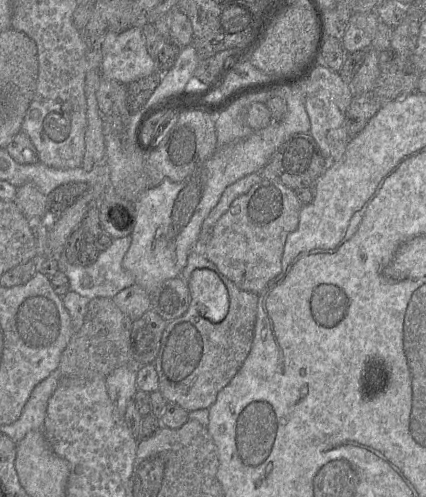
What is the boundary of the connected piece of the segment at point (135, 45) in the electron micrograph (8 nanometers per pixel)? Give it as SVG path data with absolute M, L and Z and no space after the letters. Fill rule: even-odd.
M130 27L122 32L108 33L101 41L99 72L102 77L128 85L156 71L157 61L147 51L141 28Z

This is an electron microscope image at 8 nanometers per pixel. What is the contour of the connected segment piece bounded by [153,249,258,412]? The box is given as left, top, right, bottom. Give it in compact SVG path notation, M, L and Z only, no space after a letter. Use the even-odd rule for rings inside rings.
M196 249L188 255L180 275L187 287L191 272L195 269L212 270L223 281L229 296L227 316L222 322L213 323L200 315L191 300L188 310L181 317L166 321L159 351L153 362L158 374L158 391L167 402L175 403L187 412L209 409L219 392L237 375L251 351L258 306L256 293L240 289L202 251Z

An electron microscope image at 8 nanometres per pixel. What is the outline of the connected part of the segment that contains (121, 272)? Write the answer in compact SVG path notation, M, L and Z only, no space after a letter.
M131 236L112 239L111 245L99 252L90 266L66 261L65 271L70 289L88 300L97 297L114 298L121 290L135 283L134 277L124 270L123 258L131 244Z

